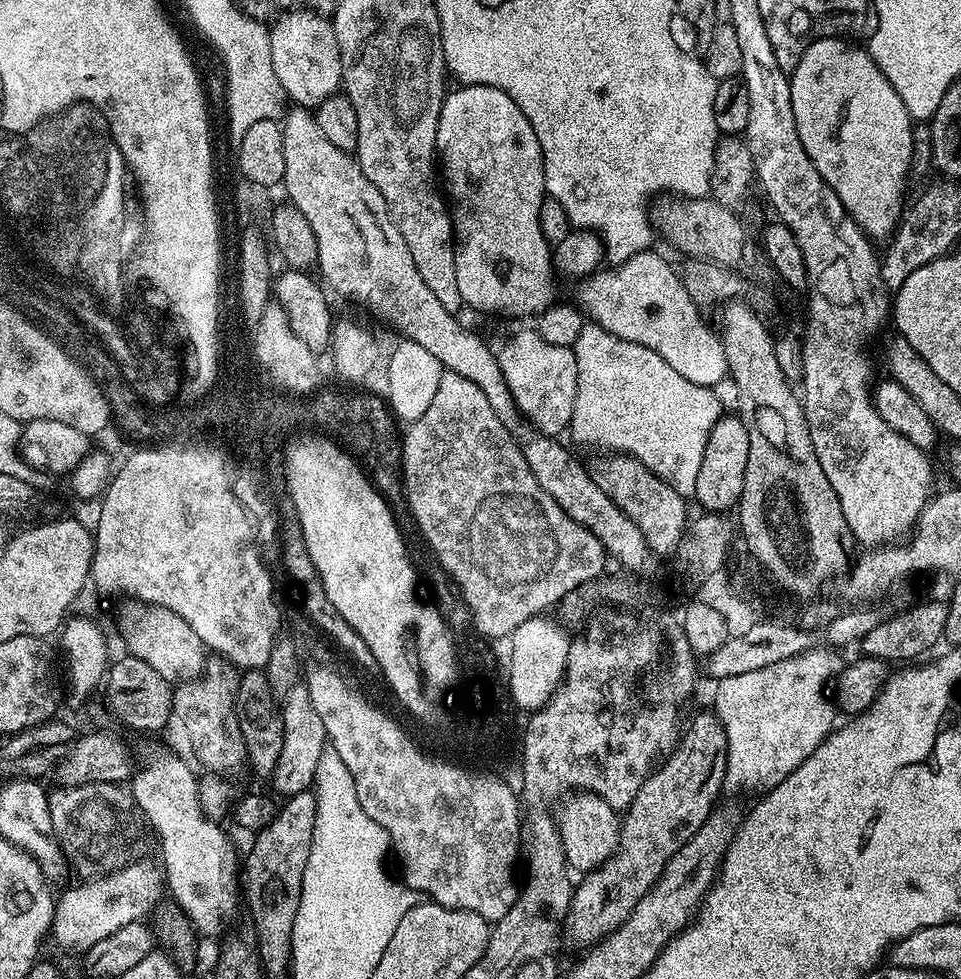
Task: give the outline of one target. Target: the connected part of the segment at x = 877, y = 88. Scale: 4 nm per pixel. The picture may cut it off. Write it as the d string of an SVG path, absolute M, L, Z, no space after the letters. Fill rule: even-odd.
M825 38L812 41L812 45L804 51L804 56L798 62L798 66L790 74L794 119L797 123L798 135L802 140L802 146L805 148L806 154L810 156L810 161L813 162L813 166L818 170L818 174L822 174L822 178L834 190L834 194L838 194L842 206L856 221L856 225L864 231L865 236L879 242L880 239L883 241L885 238L891 237L902 219L900 203L904 200L904 183L908 180L908 172L911 173L913 171L911 158L914 121L911 114L906 110L898 90L894 90L894 86L890 84L886 74L882 74L882 70L875 64L867 51L863 47L851 48L848 44L851 43L845 42L840 38Z

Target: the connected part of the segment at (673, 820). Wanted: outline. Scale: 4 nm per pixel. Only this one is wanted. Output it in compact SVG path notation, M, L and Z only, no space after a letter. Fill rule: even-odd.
M712 710L698 713L692 720L692 728L693 732L688 732L685 736L683 733L682 743L667 757L668 764L661 763L649 775L638 790L634 802L623 813L620 846L616 849L616 854L605 864L587 873L581 884L579 881L575 885L572 908L566 921L566 934L568 930L568 936L574 943L586 944L595 935L595 938L598 938L608 931L619 928L632 913L632 907L656 885L656 879L662 874L670 858L678 854L681 846L702 827L712 809L717 807L721 799L720 792L722 793L724 788L724 775L728 769L728 735L724 732L724 723Z

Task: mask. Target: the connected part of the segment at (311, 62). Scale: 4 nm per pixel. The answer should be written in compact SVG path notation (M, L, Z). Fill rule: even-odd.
M288 10L275 17L268 38L270 58L273 60L273 72L276 75L277 85L281 89L285 88L299 107L315 110L326 98L337 95L341 91L342 62L331 19L311 10Z

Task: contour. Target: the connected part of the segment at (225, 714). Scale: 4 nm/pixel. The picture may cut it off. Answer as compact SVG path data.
M216 654L205 659L204 671L195 680L177 683L172 694L175 719L184 723L184 732L197 758L214 774L236 772L240 767L245 767L248 759L236 713L236 692L241 675L241 669L232 661Z

